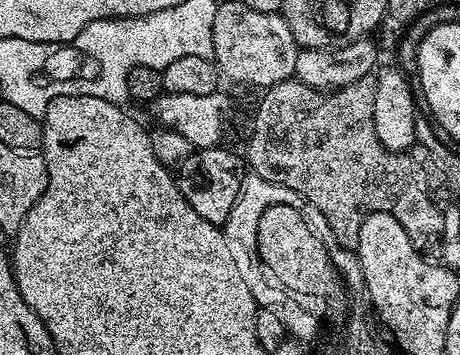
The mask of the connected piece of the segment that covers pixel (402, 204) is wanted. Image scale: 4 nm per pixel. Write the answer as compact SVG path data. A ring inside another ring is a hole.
M369 76L359 78L350 84L340 87L339 90L333 90L324 93L314 88L310 88L305 82L297 82L295 77L287 78L284 82L279 82L273 86L267 87L263 91L264 94L260 98L260 103L256 106L256 115L252 118L252 135L248 138L248 158L246 154L246 162L250 165L251 173L256 174L262 180L278 184L282 188L290 188L294 192L298 192L310 204L314 204L314 208L318 208L318 212L322 212L322 216L326 216L326 224L330 231L333 232L338 244L347 250L355 251L358 244L358 228L362 228L362 220L366 220L366 216L370 216L374 212L386 212L390 216L394 216L394 220L398 220L398 224L402 224L402 228L406 228L406 236L410 236L410 240L415 242L417 247L424 248L427 242L432 242L441 237L444 232L444 210L438 205L437 200L428 193L427 187L421 178L419 168L414 164L411 153L405 152L395 154L392 150L387 150L378 140L378 132L374 132L374 88L376 87L375 77Z

